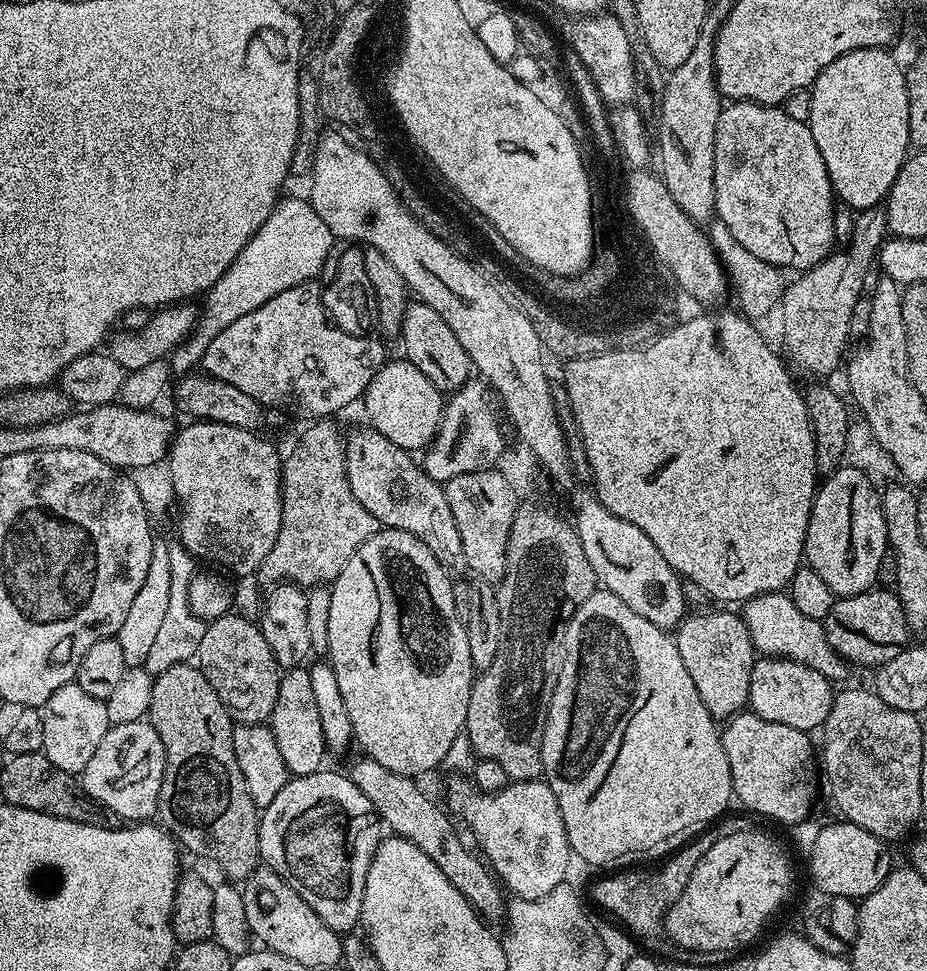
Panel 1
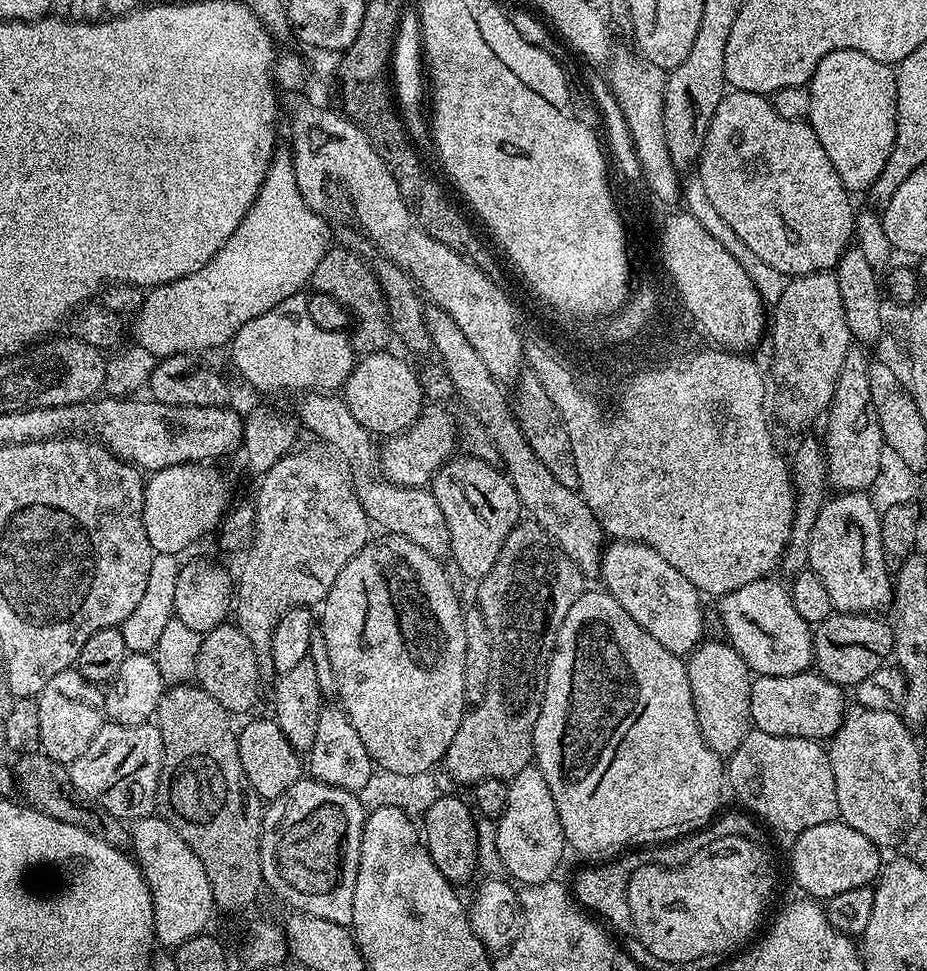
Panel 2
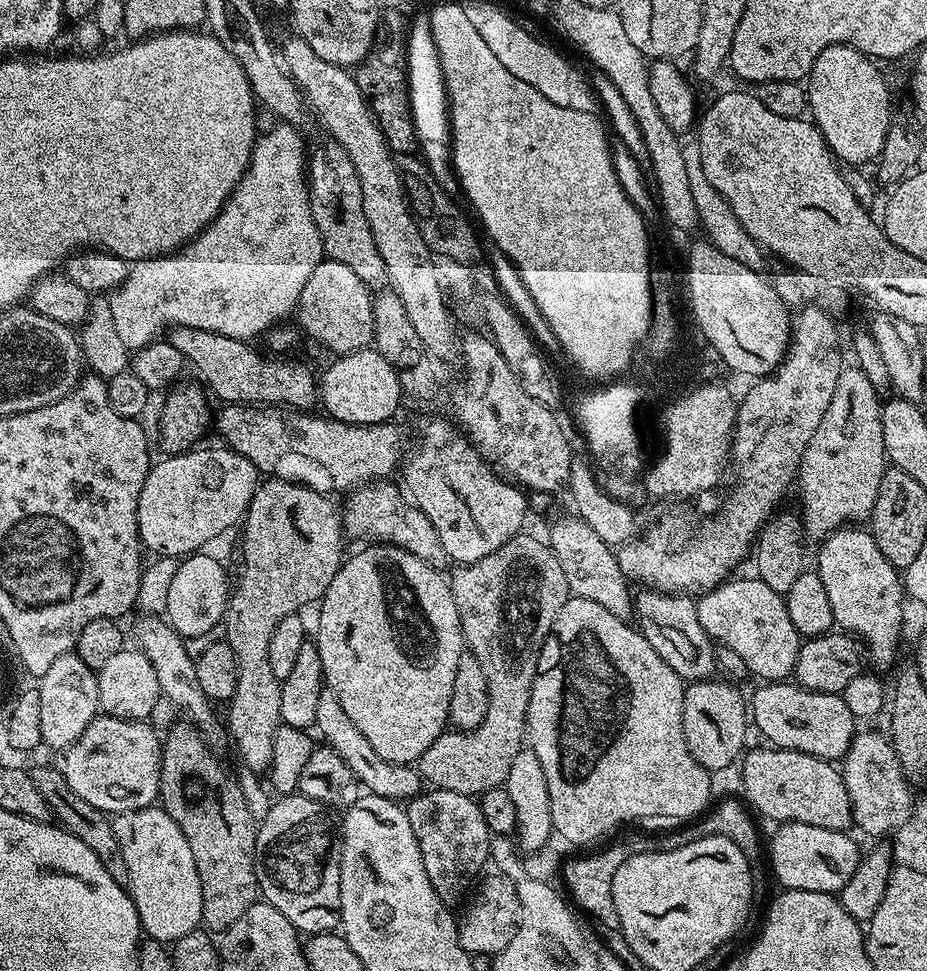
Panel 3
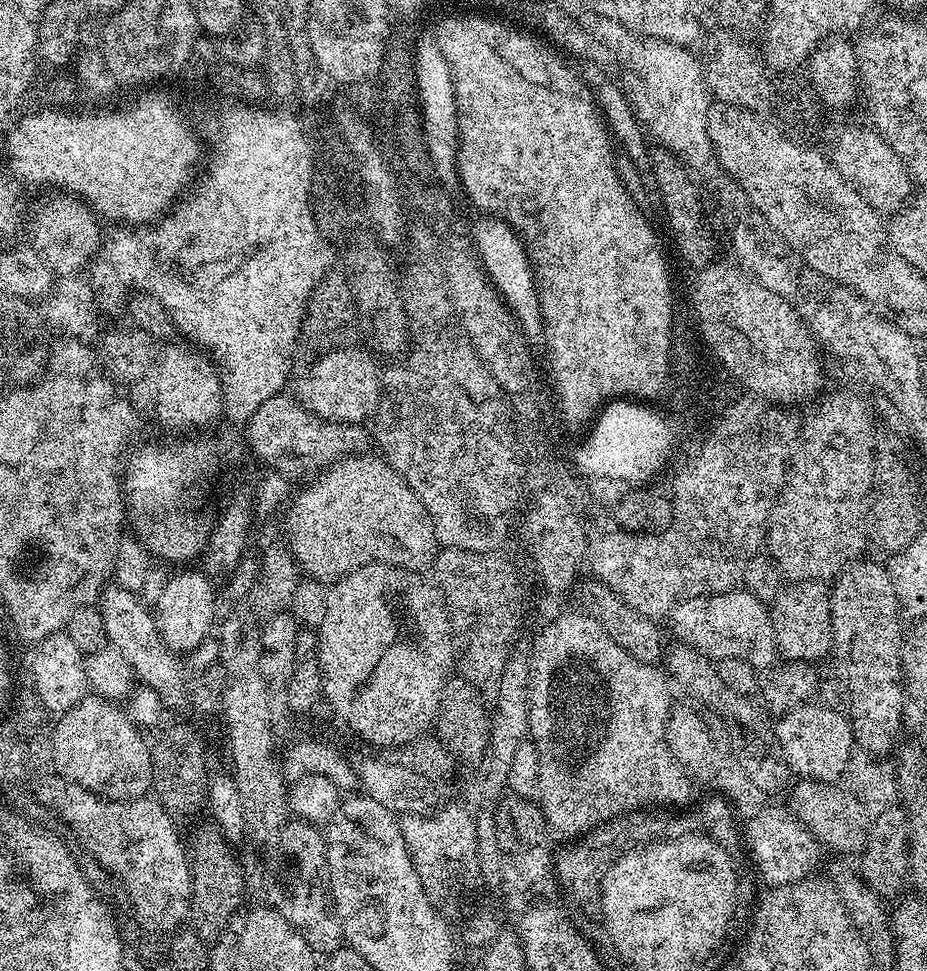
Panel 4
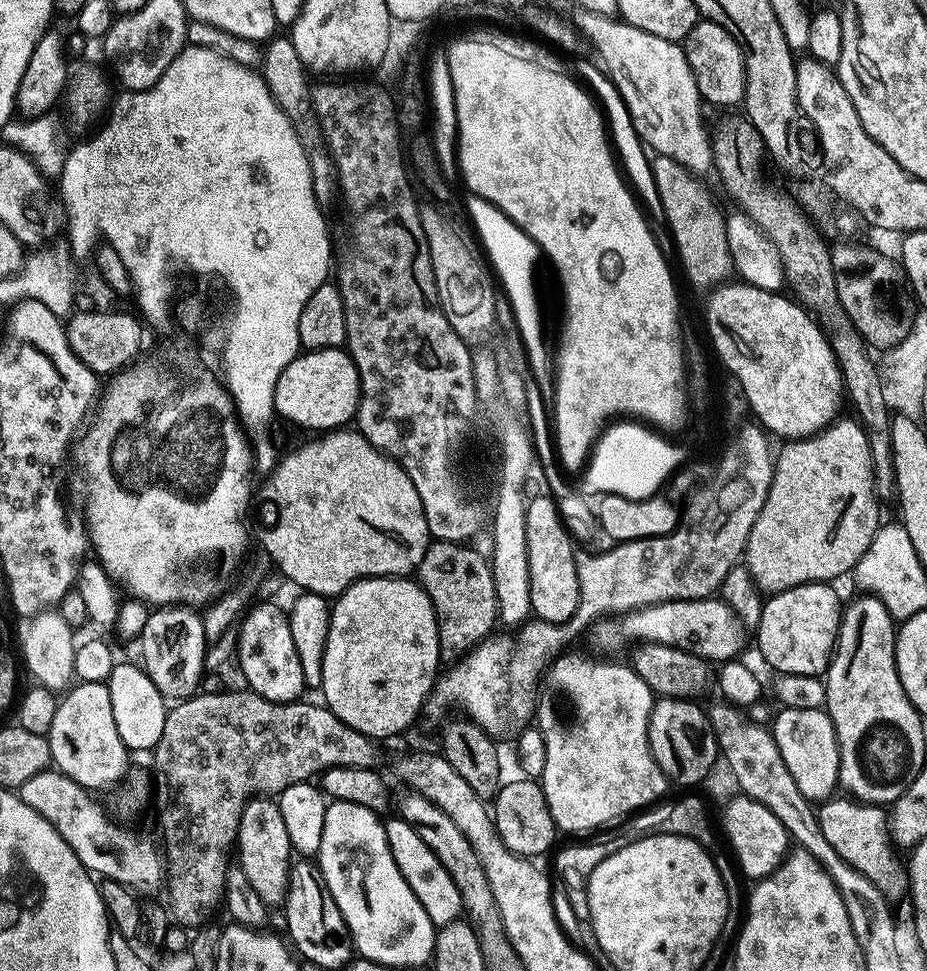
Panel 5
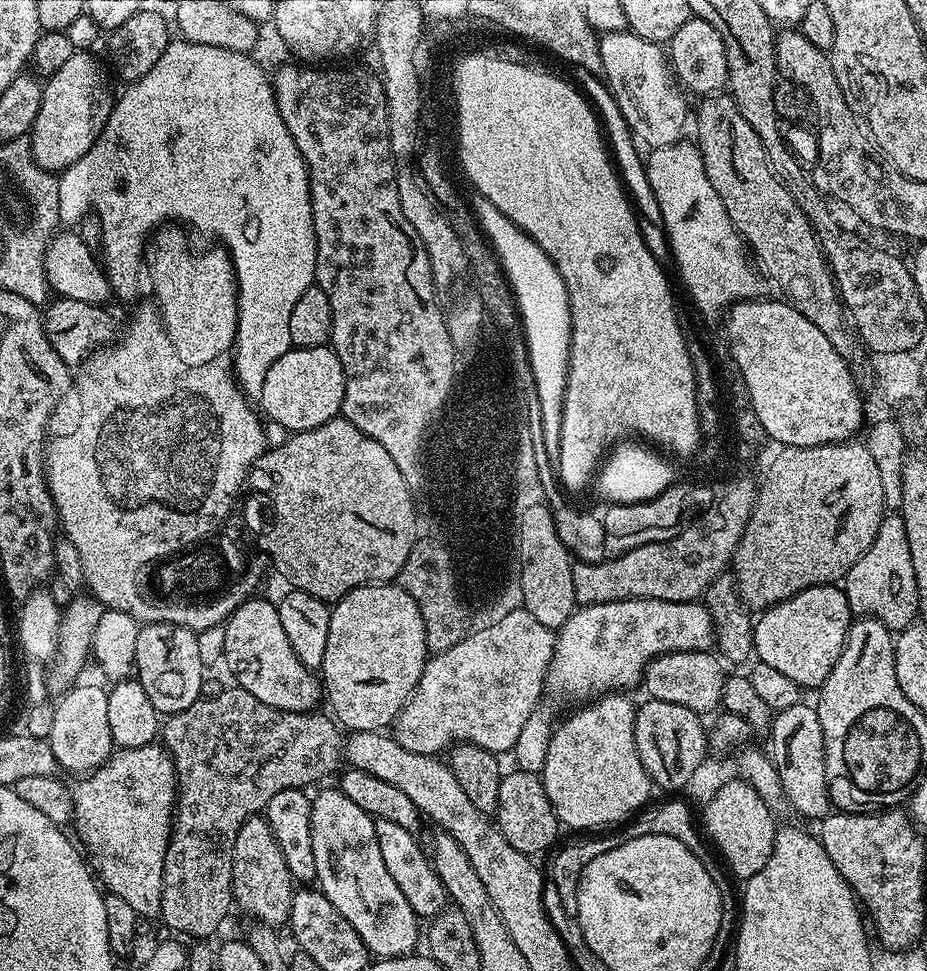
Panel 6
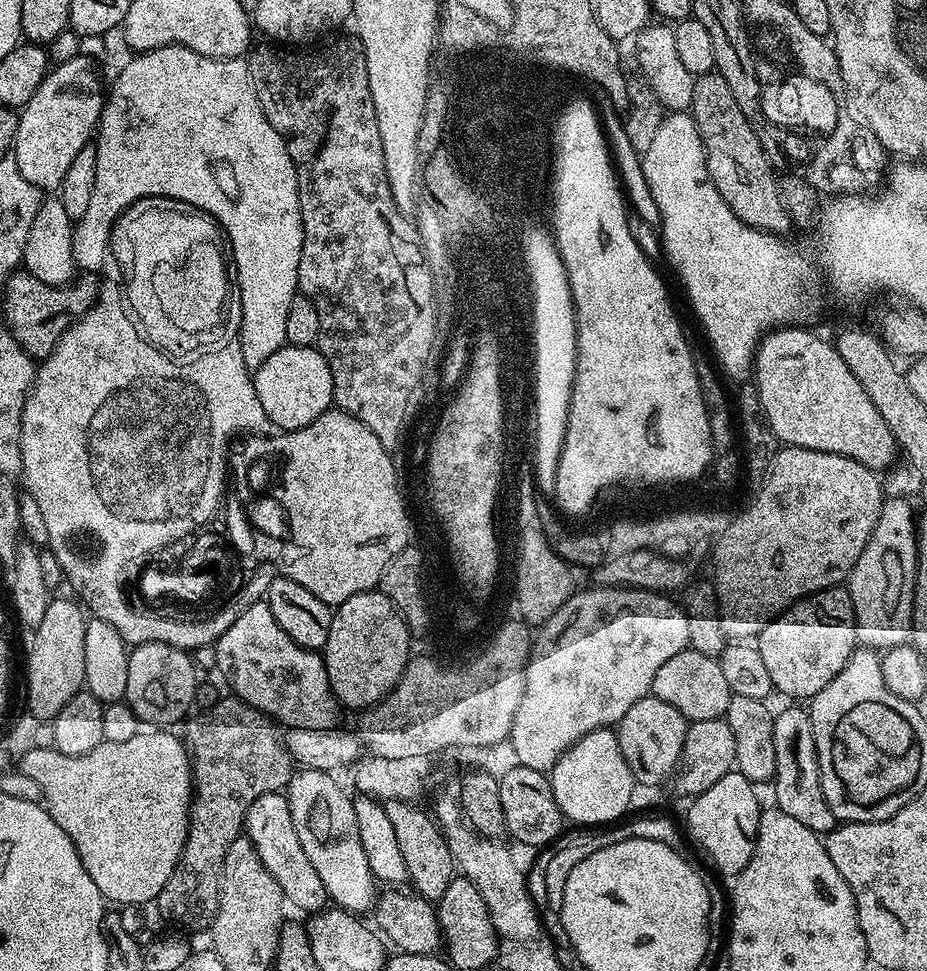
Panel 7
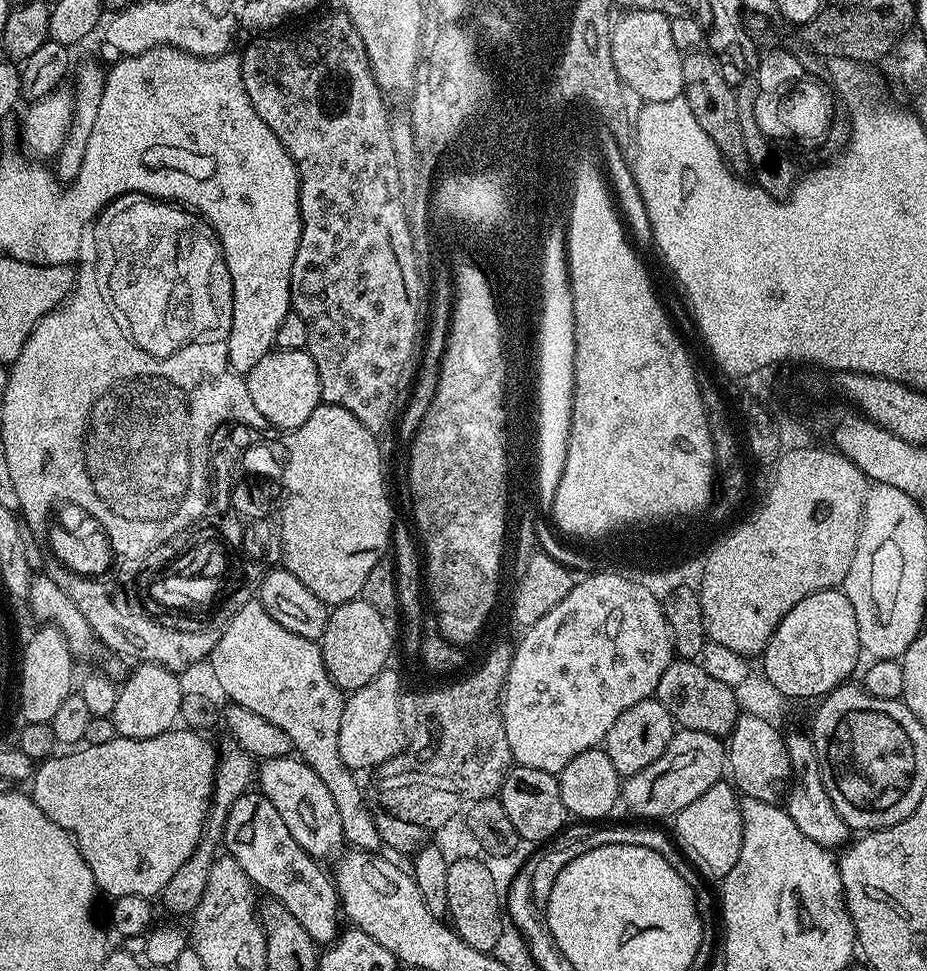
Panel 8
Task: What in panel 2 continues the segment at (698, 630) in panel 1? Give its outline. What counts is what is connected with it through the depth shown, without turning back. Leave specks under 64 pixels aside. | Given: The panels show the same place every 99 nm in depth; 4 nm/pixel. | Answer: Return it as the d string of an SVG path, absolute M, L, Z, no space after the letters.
M705 639L695 652L687 657L686 667L690 678L690 694L694 698L694 714L698 718L698 730L702 730L702 738L706 738L706 746L714 750L721 758L727 758L742 746L742 738L746 738L753 727L750 714L750 690L754 673L748 663L734 650L732 645L723 639Z

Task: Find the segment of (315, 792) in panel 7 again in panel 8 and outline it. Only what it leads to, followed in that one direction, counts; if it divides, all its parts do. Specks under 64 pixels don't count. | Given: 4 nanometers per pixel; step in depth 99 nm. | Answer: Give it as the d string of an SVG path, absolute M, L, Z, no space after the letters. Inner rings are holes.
M286 755L274 757L267 762L261 763L258 772L259 787L264 795L276 801L280 812L291 813L292 804L300 811L296 816L297 824L295 822L289 823L288 829L290 834L294 834L297 842L303 844L306 851L317 858L332 855L332 857L335 857L345 847L346 841L342 830L342 818L338 818L338 806L334 802L334 794L330 794L330 786L326 786L326 782L316 780L314 784L314 773L310 765L293 758L291 755ZM292 780L296 780L297 786L304 792L310 791L313 784L316 787L316 796L296 796L293 800L288 796L280 796L280 788L284 792L291 790Z

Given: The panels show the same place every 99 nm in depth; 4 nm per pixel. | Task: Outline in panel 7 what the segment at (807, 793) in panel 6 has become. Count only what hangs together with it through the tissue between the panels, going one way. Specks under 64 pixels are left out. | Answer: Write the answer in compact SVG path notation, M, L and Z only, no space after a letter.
M800 706L784 708L772 717L774 722L774 756L776 758L775 807L781 808L790 818L802 822L811 832L827 834L835 830L838 821L834 810L826 802L820 785L820 763L818 750L814 746L814 726L807 711Z

